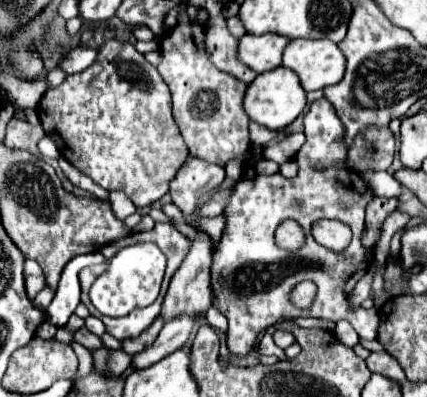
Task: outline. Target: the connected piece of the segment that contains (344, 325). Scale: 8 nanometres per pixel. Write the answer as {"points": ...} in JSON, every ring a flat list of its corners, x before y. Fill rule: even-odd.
{"points":[[345,320,336,323,335,337,341,341,345,346,353,348,357,343,359,343,359,336,357,332,353,329,349,322]]}

